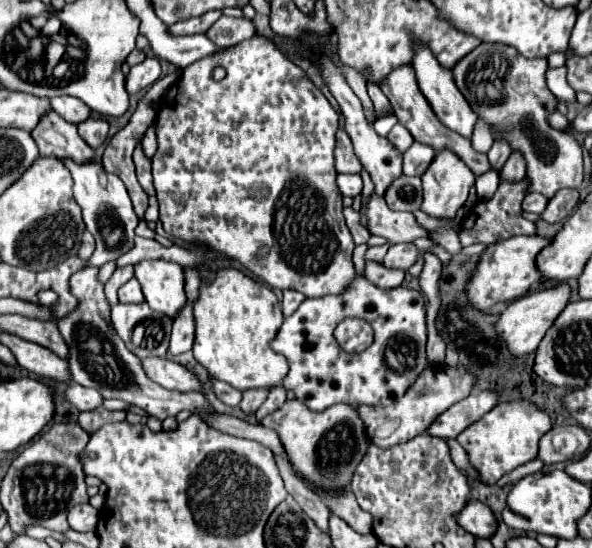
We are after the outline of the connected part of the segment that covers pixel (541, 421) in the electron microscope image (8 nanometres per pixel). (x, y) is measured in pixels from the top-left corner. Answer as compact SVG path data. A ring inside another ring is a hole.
M502 401L490 413L486 413L480 421L472 423L458 435L458 443L466 449L470 465L476 467L478 479L484 485L496 485L496 481L516 469L532 461L538 455L538 437L552 429L552 421L548 413L540 411L530 401Z

